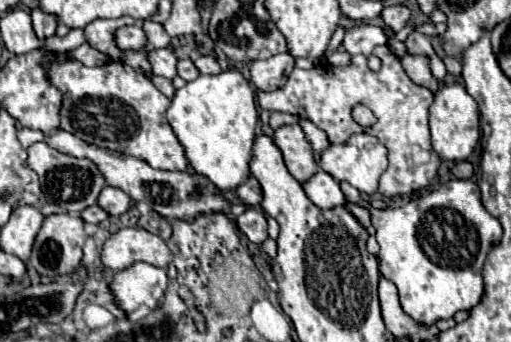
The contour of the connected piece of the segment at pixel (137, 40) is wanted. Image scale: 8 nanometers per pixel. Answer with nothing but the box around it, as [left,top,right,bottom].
[116,25,148,51]

